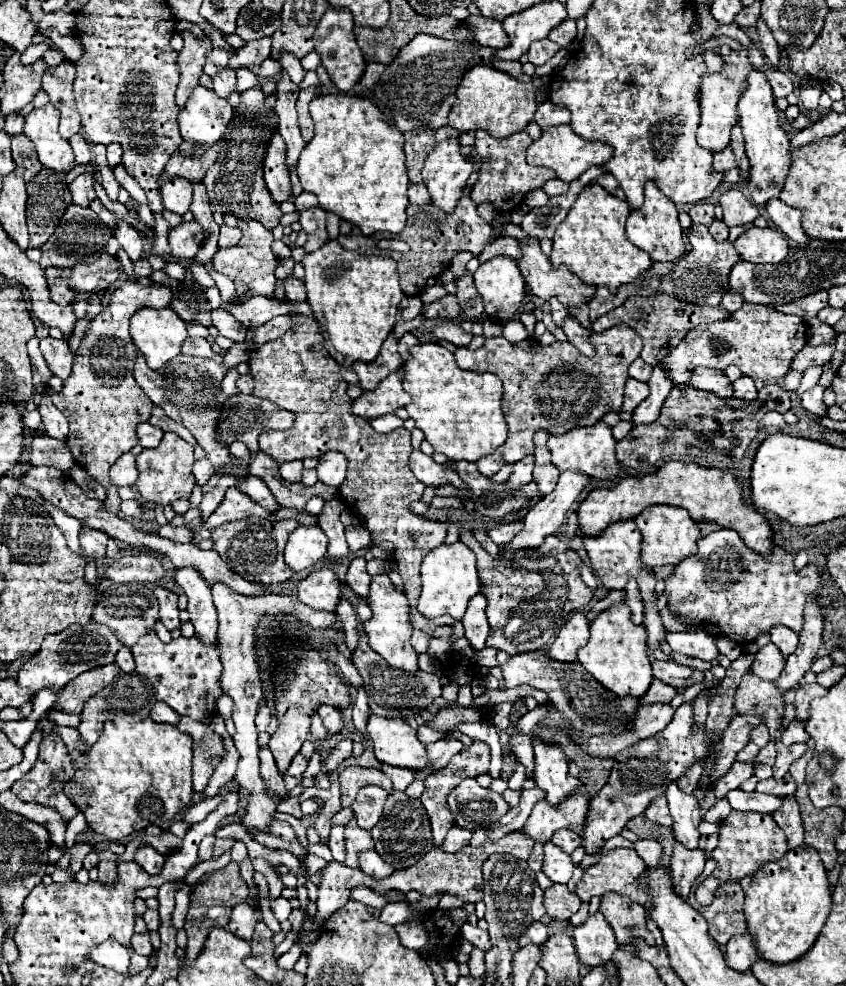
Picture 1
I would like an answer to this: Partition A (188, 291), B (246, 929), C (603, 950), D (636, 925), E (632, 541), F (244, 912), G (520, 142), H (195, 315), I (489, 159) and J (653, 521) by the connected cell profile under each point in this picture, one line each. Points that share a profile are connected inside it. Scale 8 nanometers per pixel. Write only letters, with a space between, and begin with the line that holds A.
A H
B F
C
D
E
G I
J

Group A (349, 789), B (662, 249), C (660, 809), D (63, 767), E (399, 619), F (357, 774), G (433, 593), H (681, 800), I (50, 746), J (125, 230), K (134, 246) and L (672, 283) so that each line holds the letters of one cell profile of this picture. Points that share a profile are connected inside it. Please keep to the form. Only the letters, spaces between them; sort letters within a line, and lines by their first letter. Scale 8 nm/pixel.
A F
B
C
D I
E
G
H
J K
L

